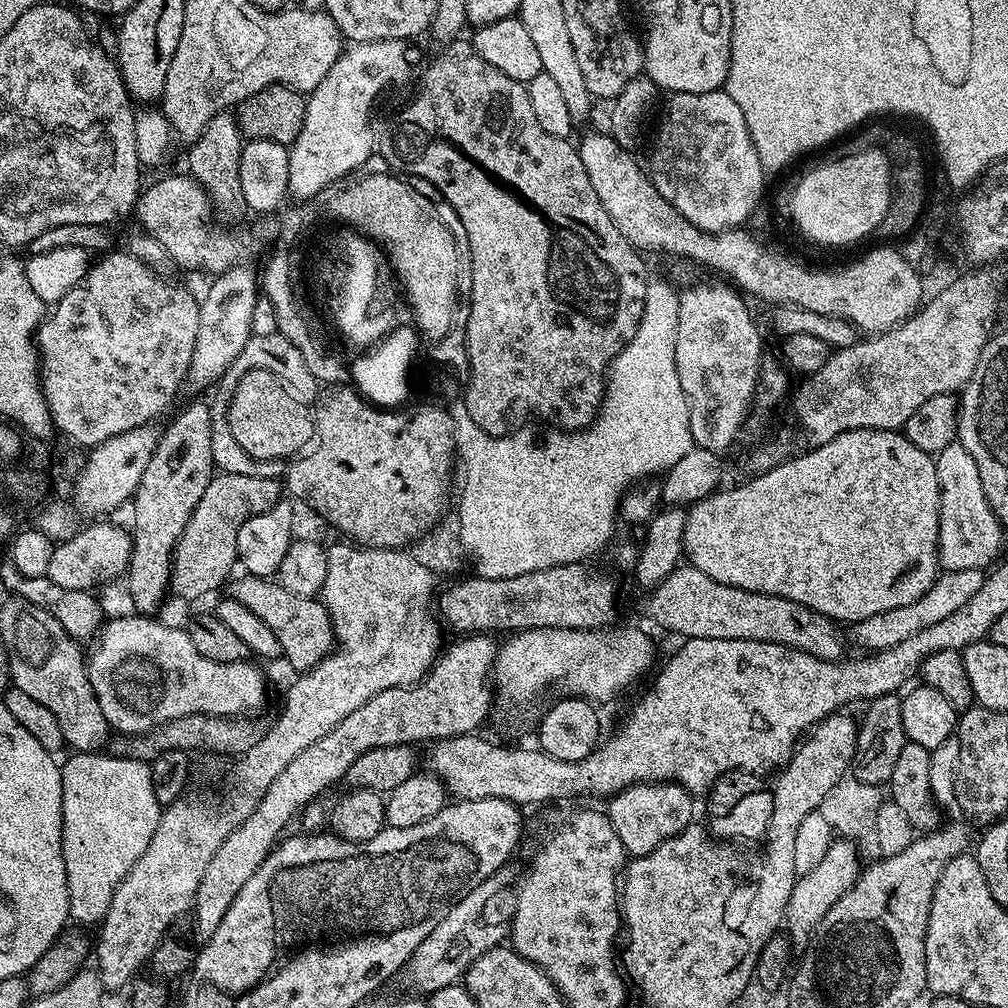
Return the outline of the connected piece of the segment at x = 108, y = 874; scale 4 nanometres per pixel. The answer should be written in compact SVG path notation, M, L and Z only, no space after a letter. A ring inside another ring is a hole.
M77 752L69 755L68 761L60 764L60 777L62 778L62 858L66 862L66 890L70 898L69 917L80 924L99 925L104 919L104 915L110 910L114 890L128 876L129 870L142 858L142 850L150 846L150 838L154 838L154 830L158 830L158 822L162 806L154 794L152 785L152 769L145 761L131 760L125 756L114 756L111 754L101 754L100 752Z

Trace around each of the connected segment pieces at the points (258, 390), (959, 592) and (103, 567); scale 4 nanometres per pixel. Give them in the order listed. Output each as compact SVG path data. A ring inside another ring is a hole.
M271 367L242 374L227 402L230 434L234 434L234 442L256 460L283 461L303 453L313 443L316 421L309 405L294 398L292 391Z
M979 568L953 572L941 571L936 577L934 586L930 586L930 590L926 590L926 594L918 598L918 602L910 602L910 606L898 606L894 610L886 610L886 614L874 614L874 618L862 618L851 625L852 636L856 639L857 646L862 648L860 650L881 652L884 648L898 646L898 642L906 642L906 638L926 630L926 626L934 626L937 622L942 622L942 618L954 614L954 610L961 608L981 588L984 577L985 573Z
M92 522L89 528L81 527L76 535L55 545L50 559L47 578L62 586L62 590L87 592L95 584L104 584L115 576L123 577L132 557L132 538L127 527L119 528L108 522Z

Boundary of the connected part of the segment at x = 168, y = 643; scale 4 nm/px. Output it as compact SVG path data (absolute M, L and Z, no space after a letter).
M131 614L132 616L120 616L117 620L112 620L103 625L101 627L98 635L95 637L94 643L91 645L92 653L89 651L86 656L86 665L88 670L88 681L90 682L90 686L94 690L94 694L98 698L98 706L102 706L102 714L106 714L106 722L108 723L109 729L115 730L117 733L126 735L126 736L139 736L142 732L149 732L151 728L155 728L156 725L161 724L162 722L170 722L174 718L182 718L186 714L198 714L201 712L202 714L206 714L207 716L246 716L249 714L259 713L259 708L263 706L264 699L268 696L268 688L264 685L264 676L259 672L258 669L252 665L252 662L248 660L239 660L238 662L210 662L210 658L202 658L202 654L198 654L198 650L194 650L194 642L190 642L190 638L188 637L187 631L183 627L180 628L171 628L168 624L163 624L162 621L156 620L160 618L153 618L148 614Z

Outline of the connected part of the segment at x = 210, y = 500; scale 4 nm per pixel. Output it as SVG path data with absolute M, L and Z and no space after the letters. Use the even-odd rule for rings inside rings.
M235 470L213 475L210 486L206 486L198 506L194 506L190 514L190 522L186 522L186 530L182 530L182 538L176 543L171 591L184 600L196 600L218 591L224 583L225 587L233 575L232 567L235 569L238 564L236 547L242 522L270 510L280 499L282 484L279 479L250 480L247 476L239 476Z

